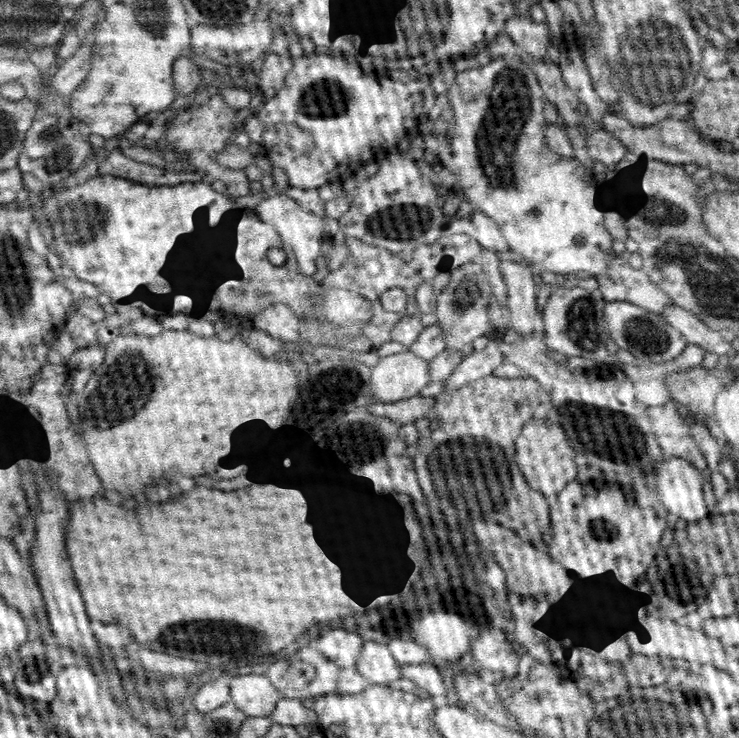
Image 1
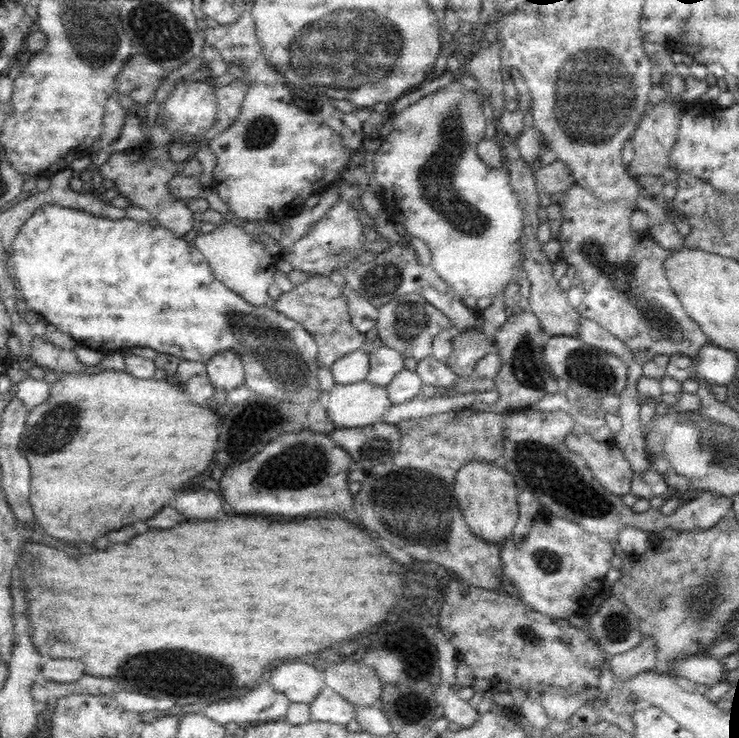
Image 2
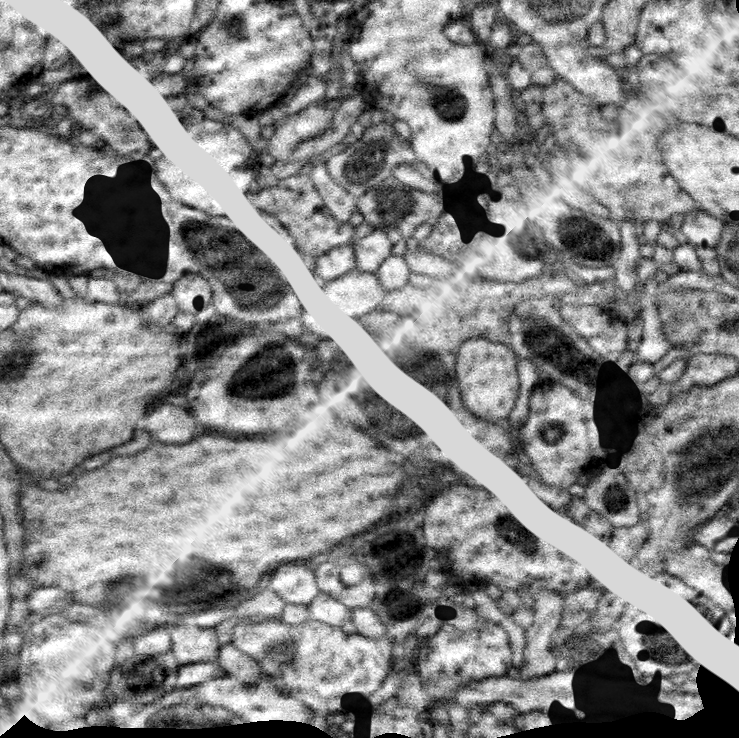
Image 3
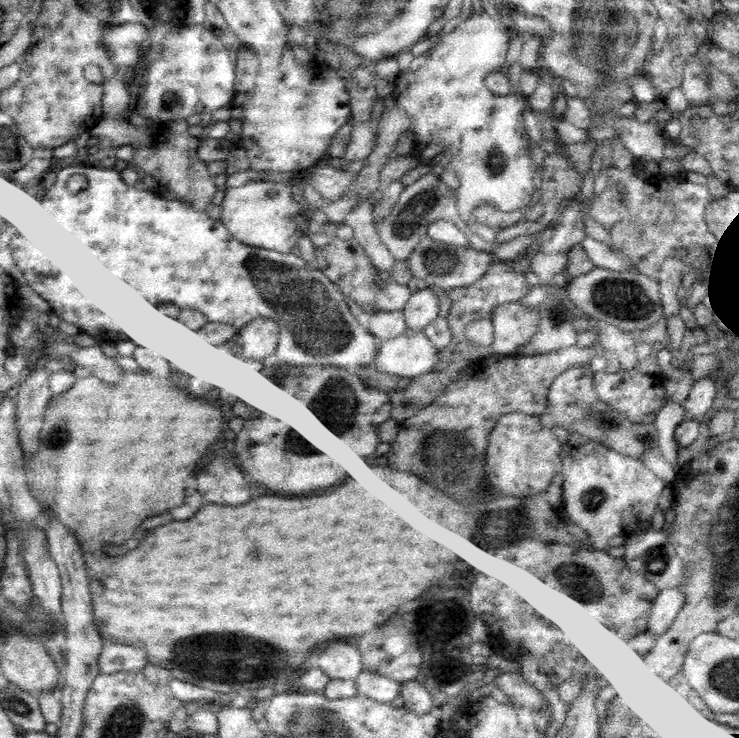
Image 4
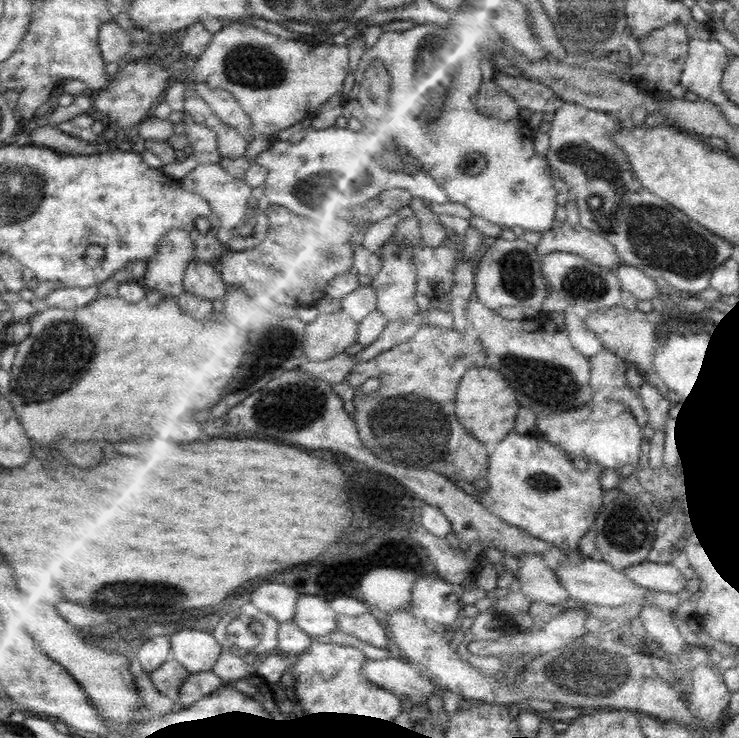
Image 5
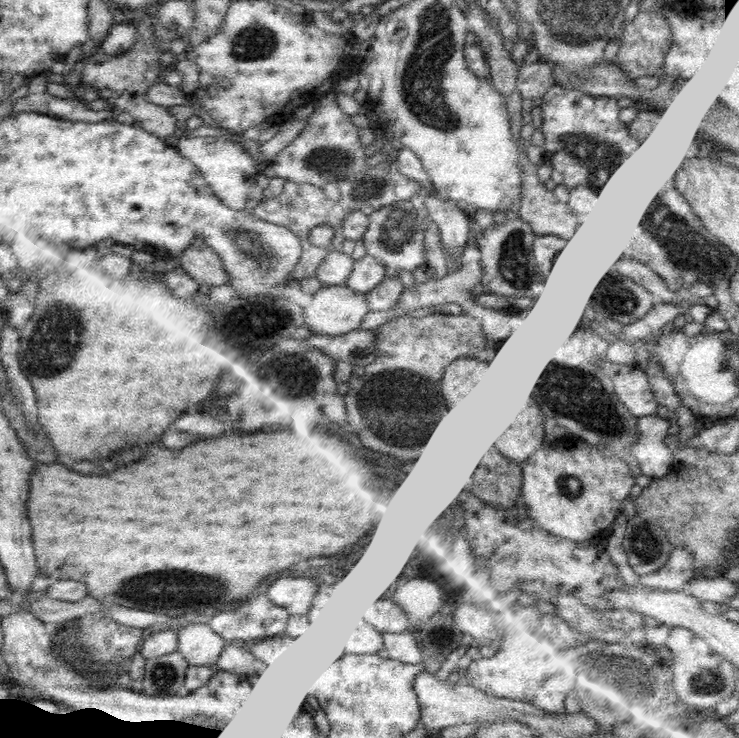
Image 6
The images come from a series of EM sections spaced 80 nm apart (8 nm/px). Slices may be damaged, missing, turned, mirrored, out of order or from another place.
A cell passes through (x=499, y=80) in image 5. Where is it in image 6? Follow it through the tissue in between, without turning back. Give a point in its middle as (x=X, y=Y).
(x=534, y=80)

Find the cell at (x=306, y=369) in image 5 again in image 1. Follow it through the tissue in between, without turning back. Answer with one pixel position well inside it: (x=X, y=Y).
(x=408, y=412)

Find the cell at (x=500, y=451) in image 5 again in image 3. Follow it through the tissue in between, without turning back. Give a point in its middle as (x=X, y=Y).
(x=562, y=436)

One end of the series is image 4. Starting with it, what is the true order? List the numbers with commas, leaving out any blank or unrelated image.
4, 3, 2, 6, 1, 5

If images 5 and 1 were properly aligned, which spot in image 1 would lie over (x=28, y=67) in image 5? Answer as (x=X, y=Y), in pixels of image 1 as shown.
(x=104, y=95)

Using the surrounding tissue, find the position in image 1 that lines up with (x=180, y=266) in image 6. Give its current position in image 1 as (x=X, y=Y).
(x=261, y=334)

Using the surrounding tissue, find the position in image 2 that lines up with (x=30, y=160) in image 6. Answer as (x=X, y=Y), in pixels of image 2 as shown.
(x=56, y=258)

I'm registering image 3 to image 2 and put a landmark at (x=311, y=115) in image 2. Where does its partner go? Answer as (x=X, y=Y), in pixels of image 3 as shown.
(x=285, y=6)

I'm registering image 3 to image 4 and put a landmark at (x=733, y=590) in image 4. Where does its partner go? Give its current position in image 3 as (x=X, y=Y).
(x=688, y=532)

